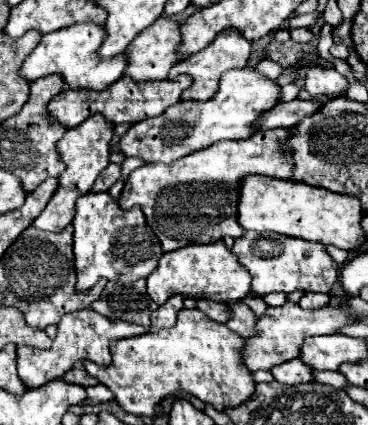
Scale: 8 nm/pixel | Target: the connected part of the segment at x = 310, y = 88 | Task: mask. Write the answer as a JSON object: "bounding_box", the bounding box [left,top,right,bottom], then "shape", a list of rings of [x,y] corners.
{"bounding_box":[304,66,348,98],"shape":[[[312,66],[306,70],[304,88],[310,96],[338,98],[348,90],[348,80],[342,74],[338,74],[334,68]]]}

